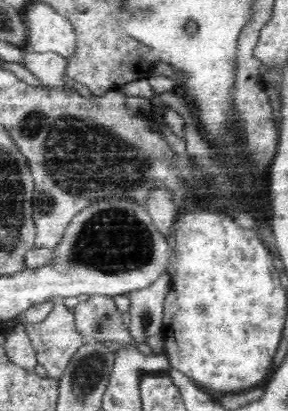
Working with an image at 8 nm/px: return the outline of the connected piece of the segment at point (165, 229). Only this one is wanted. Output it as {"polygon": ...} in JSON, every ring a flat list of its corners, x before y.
{"polygon":[[164,190,151,192,149,198,150,203,146,209,153,221,153,226,166,238,174,230,174,224,178,215,177,205,175,205,170,193,164,192]]}

